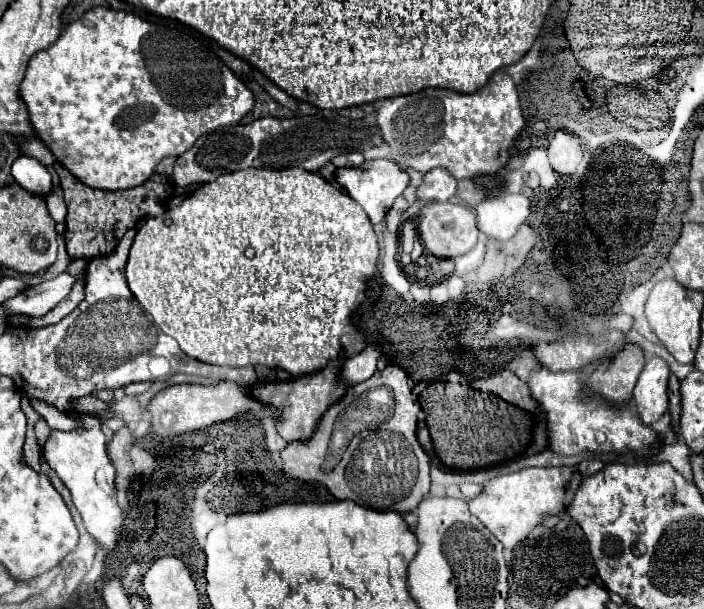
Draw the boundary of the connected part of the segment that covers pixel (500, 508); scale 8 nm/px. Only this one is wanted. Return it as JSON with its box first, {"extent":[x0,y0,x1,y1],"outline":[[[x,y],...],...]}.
{"extent":[469,467,581,549],"outline":[[[529,467],[499,475],[483,483],[481,493],[469,501],[469,511],[481,519],[505,549],[513,549],[529,537],[529,531],[543,525],[543,515],[559,515],[569,507],[581,479],[577,467]]]}

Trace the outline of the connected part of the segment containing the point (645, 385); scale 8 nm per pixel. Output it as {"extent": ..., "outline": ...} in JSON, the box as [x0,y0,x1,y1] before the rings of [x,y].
{"extent":[633,355,669,423],"outline":[[[651,355],[647,357],[645,369],[639,375],[637,387],[633,391],[633,401],[637,403],[639,417],[643,423],[655,423],[669,407],[667,401],[667,381],[669,365],[665,359]]]}

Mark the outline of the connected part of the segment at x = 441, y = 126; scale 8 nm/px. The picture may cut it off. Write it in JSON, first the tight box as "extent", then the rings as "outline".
{"extent":[377,71,525,179],"outline":[[[495,71],[489,81],[475,93],[457,93],[449,89],[429,87],[411,95],[385,99],[377,107],[377,125],[381,127],[383,137],[391,147],[391,157],[395,163],[405,169],[417,169],[421,173],[427,173],[435,167],[445,167],[455,179],[495,175],[509,161],[509,149],[525,129],[517,87],[511,75],[507,75],[505,71]]]}

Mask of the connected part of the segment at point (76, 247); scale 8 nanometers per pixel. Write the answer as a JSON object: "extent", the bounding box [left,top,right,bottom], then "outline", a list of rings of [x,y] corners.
{"extent":[53,163,173,259],"outline":[[[61,163],[53,165],[63,187],[65,203],[67,203],[67,231],[65,231],[65,243],[67,243],[67,255],[69,259],[97,259],[101,255],[113,253],[113,247],[121,241],[125,231],[137,229],[145,217],[155,217],[165,211],[169,205],[169,199],[173,195],[173,185],[167,175],[155,173],[149,177],[147,183],[125,189],[125,191],[101,191],[101,189],[89,189],[83,185],[75,175],[71,175]]]}

